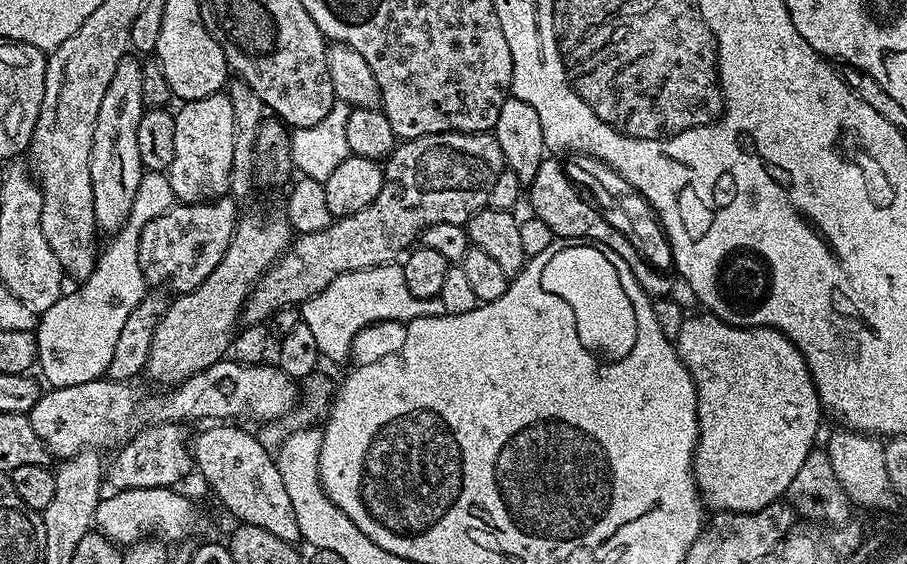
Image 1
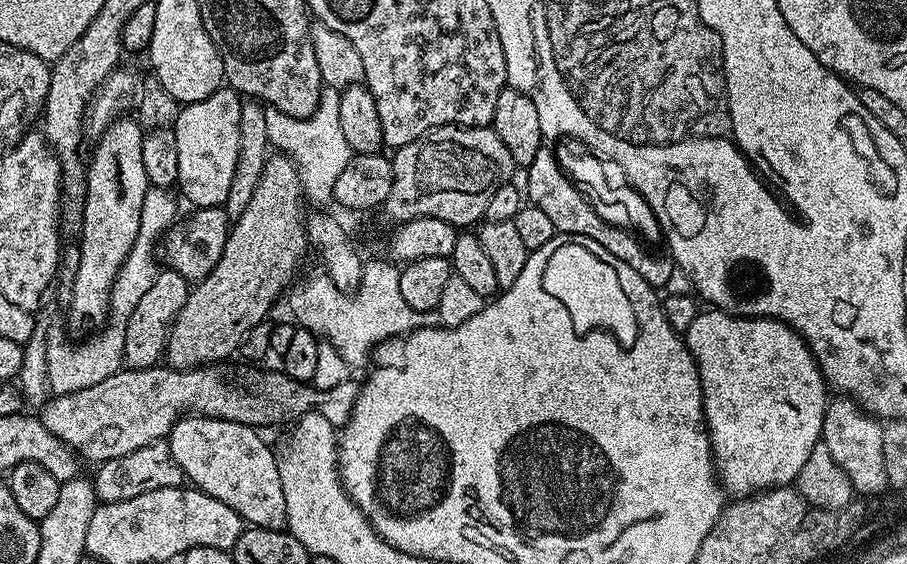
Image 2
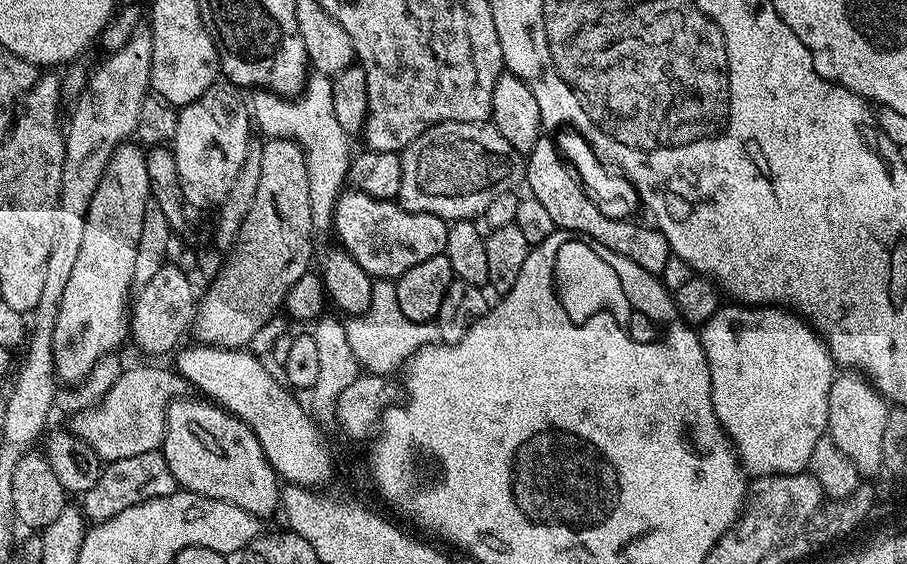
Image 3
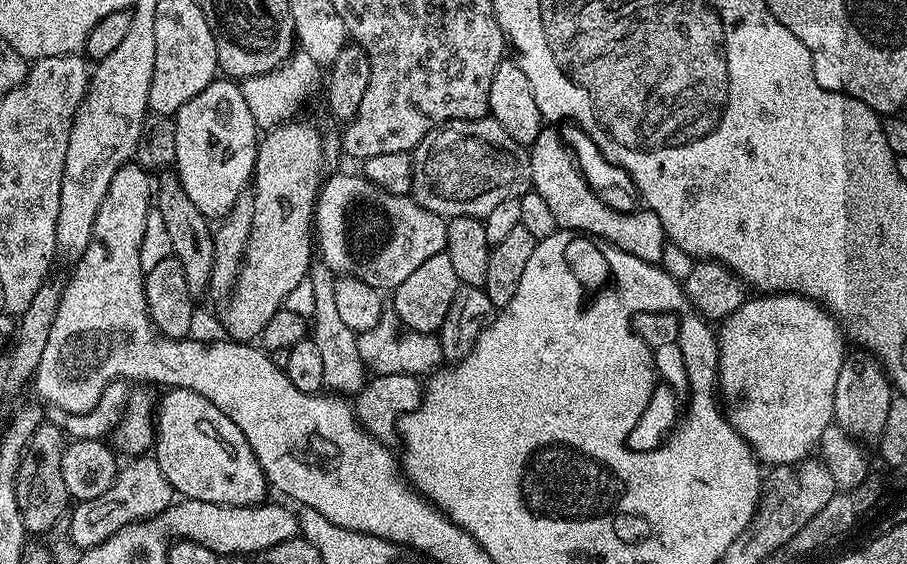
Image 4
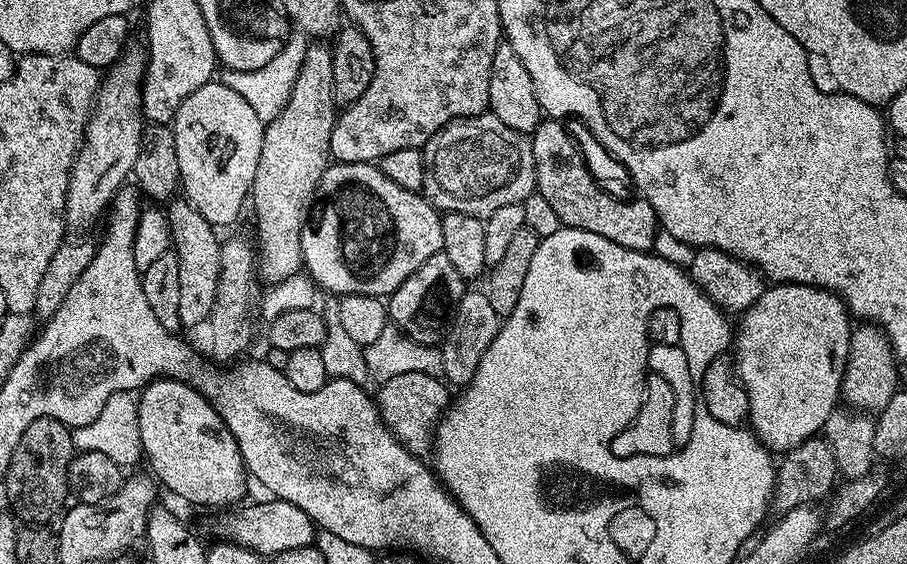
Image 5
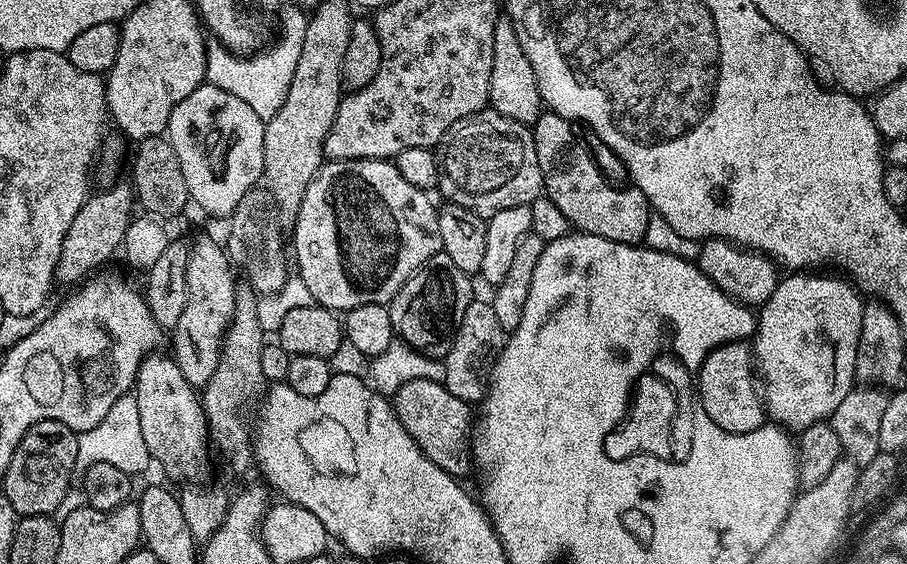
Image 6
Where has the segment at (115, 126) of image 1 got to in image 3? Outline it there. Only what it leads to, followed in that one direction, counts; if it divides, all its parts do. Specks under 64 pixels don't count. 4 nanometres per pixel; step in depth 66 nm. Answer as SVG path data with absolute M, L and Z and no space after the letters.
M136 142L120 144L110 154L94 198L90 198L82 251L74 261L58 306L58 322L54 322L54 366L61 381L83 381L102 357L115 353L118 350L115 348L122 347L124 340L126 344L129 339L134 261L138 259L138 238L142 238L142 222L151 195L145 149Z

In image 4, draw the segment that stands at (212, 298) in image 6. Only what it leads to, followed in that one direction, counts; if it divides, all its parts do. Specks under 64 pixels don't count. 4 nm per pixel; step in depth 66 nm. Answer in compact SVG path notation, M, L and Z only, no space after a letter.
M164 170L159 176L154 184L154 207L158 214L162 214L162 222L166 222L166 230L170 233L172 243L172 255L178 262L182 262L182 274L186 274L188 293L194 298L203 297L208 291L210 274L214 266L213 225L209 217L202 215L198 206L190 202L190 197L186 195L186 190L175 171Z

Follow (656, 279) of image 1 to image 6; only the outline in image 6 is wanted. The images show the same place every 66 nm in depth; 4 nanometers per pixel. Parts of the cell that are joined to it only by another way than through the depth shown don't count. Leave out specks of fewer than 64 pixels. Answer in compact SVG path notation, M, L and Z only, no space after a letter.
M544 110L531 129L544 179L543 195L558 206L569 225L577 232L610 238L610 242L639 245L646 234L650 215L646 194L634 186L611 184L602 170L598 170L587 143L575 132L573 121Z

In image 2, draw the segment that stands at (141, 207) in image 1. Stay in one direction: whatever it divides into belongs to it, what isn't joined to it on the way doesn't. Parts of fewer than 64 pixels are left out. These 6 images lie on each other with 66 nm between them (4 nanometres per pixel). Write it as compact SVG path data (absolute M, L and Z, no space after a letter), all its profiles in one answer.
M149 187L146 198L142 198L142 218L138 226L138 238L134 238L134 246L130 246L130 254L126 254L126 262L122 262L122 266L114 278L114 286L110 290L110 298L108 299L108 315L104 327L99 329L95 334L81 339L84 340L81 344L71 344L64 337L65 329L63 327L61 327L62 329L55 328L55 326L49 327L48 341L46 342L46 370L48 371L49 389L55 395L65 396L66 394L74 394L78 390L86 390L86 386L98 386L98 382L103 382L105 378L110 378L125 367L124 343L126 342L126 322L130 322L130 314L134 314L134 306L138 306L138 302L146 295L146 290L150 290L150 286L154 283L158 265L152 261L152 255L155 252L157 255L158 245L163 241L164 233L178 219L178 213L176 213L177 197L175 195L172 197L172 194L167 188Z

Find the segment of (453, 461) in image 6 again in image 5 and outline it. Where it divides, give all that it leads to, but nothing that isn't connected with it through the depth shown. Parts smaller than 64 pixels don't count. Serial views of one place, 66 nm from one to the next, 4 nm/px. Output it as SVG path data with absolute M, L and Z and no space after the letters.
M403 373L383 381L376 393L377 408L383 422L395 434L401 445L415 456L427 457L431 453L435 427L449 407L449 387L437 376L423 373Z

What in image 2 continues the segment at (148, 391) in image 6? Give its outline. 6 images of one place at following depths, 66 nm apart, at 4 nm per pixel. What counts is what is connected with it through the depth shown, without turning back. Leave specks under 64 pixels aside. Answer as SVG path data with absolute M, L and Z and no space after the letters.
M185 414L176 421L166 439L168 449L172 451L172 460L184 472L187 483L200 492L226 502L230 510L242 517L245 525L254 528L283 529L287 522L285 495L282 494L282 483L279 478L277 453L268 449L268 444L259 436L251 424L239 424L229 420L219 420L209 416Z

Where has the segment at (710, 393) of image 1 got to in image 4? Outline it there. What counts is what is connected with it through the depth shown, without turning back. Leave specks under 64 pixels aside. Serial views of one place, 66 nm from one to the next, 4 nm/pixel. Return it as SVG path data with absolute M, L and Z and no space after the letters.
M774 292L771 294L756 294L745 299L742 306L738 306L738 310L734 310L734 314L730 314L725 320L719 321L718 335L716 338L716 346L720 351L720 359L718 361L718 388L724 391L724 396L728 399L728 408L726 415L731 420L736 433L741 436L744 441L752 448L752 452L756 455L757 460L764 466L775 466L777 464L796 464L799 460L809 459L808 452L817 447L822 438L822 430L826 430L828 424L833 423L832 411L834 410L834 386L838 382L838 370L842 370L842 362L846 355L845 337L842 335L842 329L837 324L834 317L824 309L821 304L817 304L815 300L799 296L793 292Z

